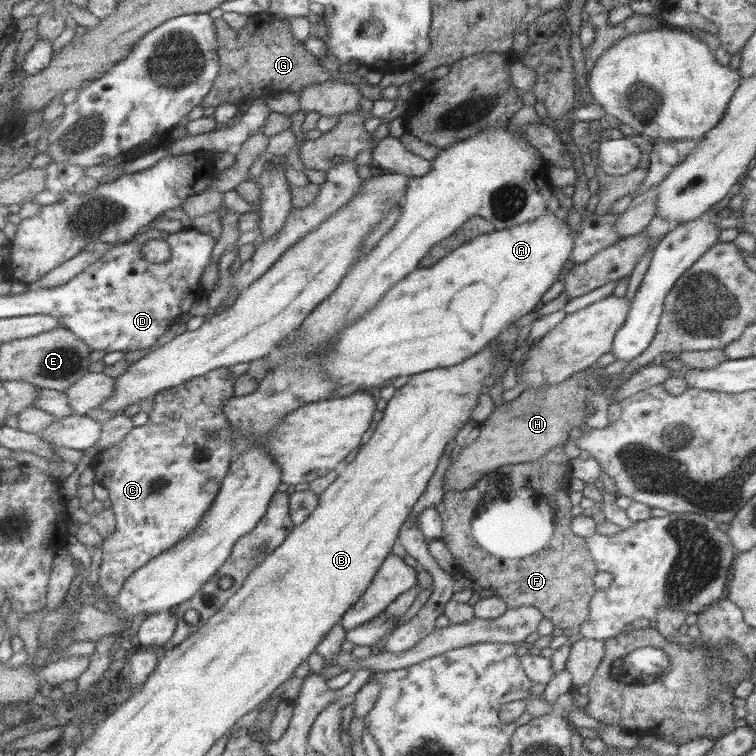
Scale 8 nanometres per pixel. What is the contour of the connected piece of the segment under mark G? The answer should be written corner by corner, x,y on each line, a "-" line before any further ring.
253,16
241,30
235,30
223,17
215,19
220,42
221,69
216,84
210,94
204,99
201,107
219,107
221,104
230,103
238,105
247,99
258,99
261,90
267,94
271,90
301,92
309,84
321,84
335,77
339,81
355,84
363,98
373,102
383,99
381,86
371,86
367,80
363,80
357,73
337,72
337,75
329,73
323,60
315,56
304,42
297,40
291,30
290,20
274,18
269,24
263,22
263,16

